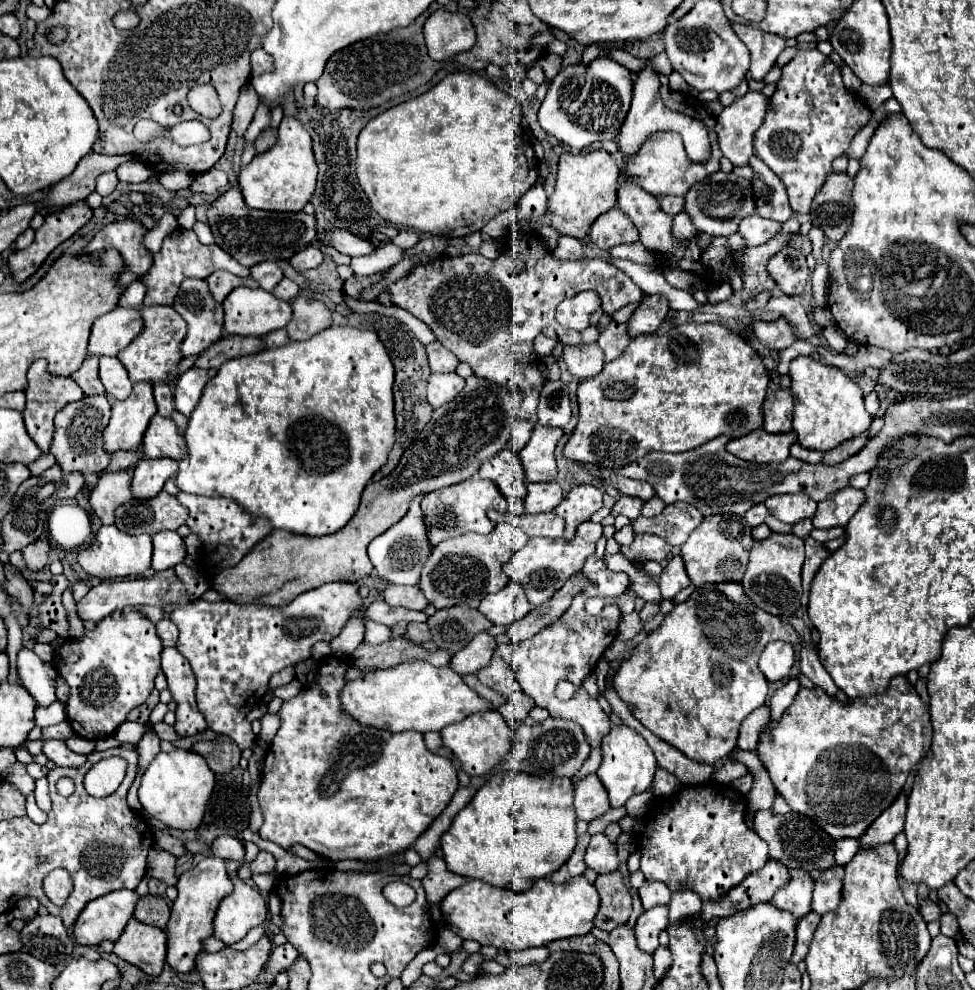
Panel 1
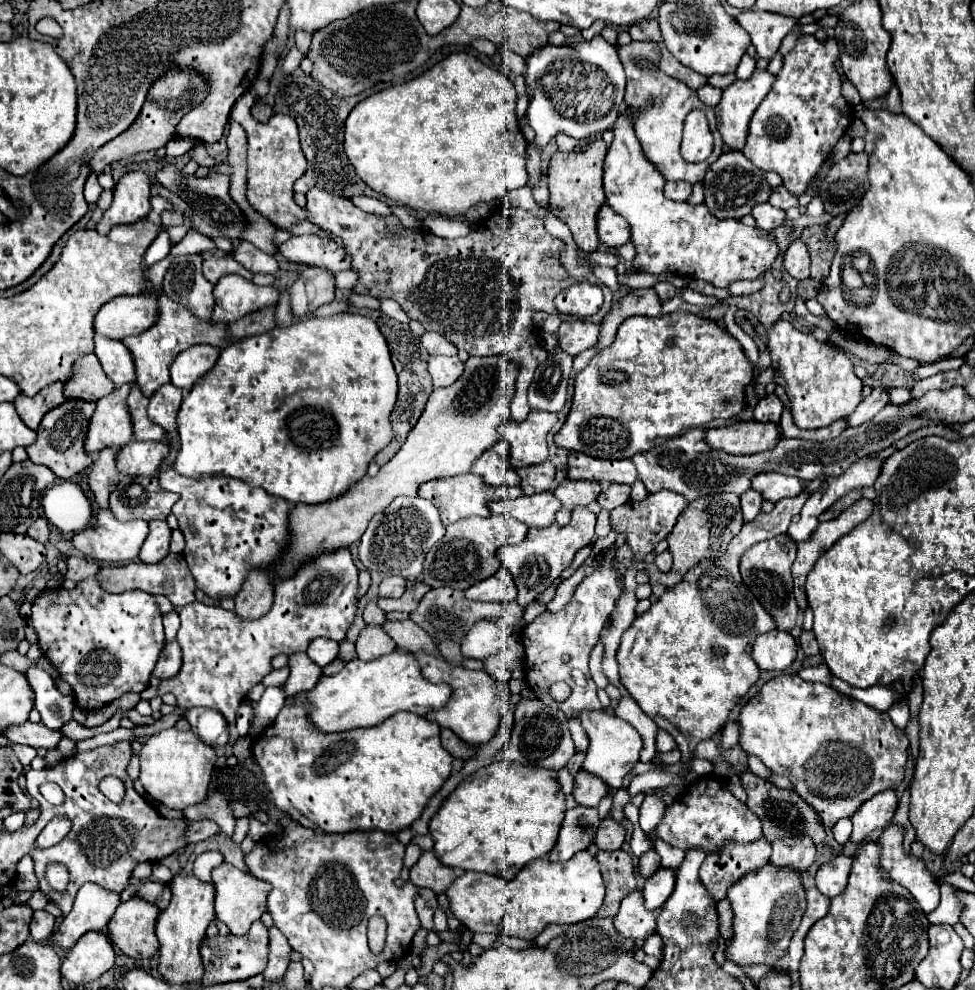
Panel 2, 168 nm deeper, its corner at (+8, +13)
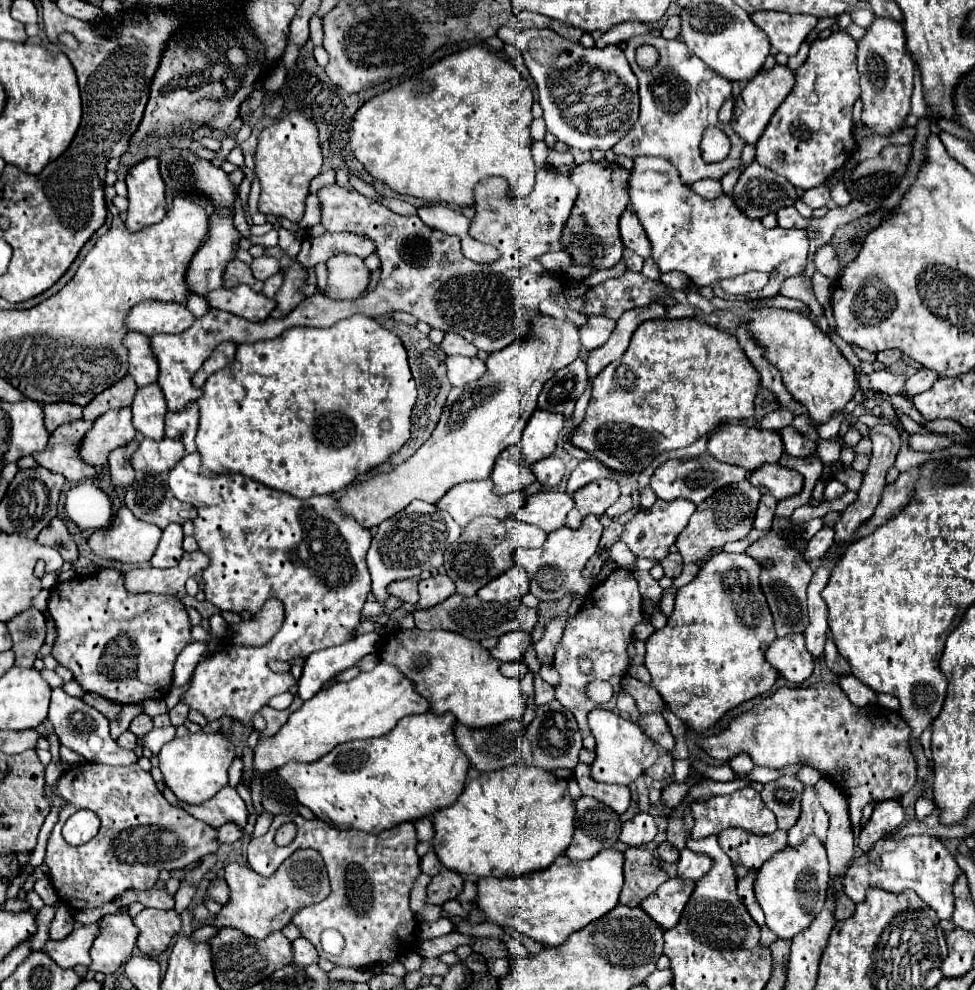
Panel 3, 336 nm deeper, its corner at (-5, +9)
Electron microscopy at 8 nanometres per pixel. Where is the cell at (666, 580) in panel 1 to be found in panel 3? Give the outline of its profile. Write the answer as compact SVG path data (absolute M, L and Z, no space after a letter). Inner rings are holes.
M669 553L669 555L661 561L661 565L663 565L663 569L665 569L665 575L671 577L671 579L675 579L675 577L681 575L683 559L681 559L679 553Z

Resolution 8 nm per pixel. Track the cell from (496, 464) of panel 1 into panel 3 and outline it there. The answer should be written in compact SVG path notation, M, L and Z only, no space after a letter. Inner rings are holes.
M519 445L507 447L495 461L491 481L495 483L495 495L507 495L513 491L523 491L527 485L535 483L533 471L521 463Z

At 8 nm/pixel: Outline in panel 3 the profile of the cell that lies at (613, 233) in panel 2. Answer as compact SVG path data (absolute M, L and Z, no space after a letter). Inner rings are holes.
M623 211L621 219L619 219L619 231L621 231L621 241L627 249L635 251L643 259L651 255L651 245L647 243L647 235L645 235L639 219L635 219L635 215L631 211Z

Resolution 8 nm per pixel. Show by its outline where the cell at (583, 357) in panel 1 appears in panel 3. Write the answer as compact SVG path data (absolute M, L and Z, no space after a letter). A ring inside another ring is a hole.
M591 315L589 321L579 329L579 337L581 337L581 349L583 351L593 351L597 347L601 347L609 335L615 329L615 321L601 317L601 315Z

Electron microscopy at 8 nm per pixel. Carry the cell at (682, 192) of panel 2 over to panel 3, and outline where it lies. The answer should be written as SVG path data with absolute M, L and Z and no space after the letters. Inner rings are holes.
M705 179L705 181L697 181L693 185L689 185L693 193L705 197L705 199L715 199L721 195L721 185L719 181L711 181L711 179Z

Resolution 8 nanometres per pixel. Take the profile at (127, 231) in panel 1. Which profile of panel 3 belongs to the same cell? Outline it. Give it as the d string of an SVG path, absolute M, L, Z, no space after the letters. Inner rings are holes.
M145 159L137 163L127 173L125 181L129 187L129 209L125 217L125 227L131 233L165 217L165 185L159 173L157 159Z

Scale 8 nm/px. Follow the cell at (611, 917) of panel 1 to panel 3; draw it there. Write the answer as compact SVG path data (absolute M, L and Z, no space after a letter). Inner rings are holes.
M631 847L625 853L625 885L621 889L619 903L627 907L639 907L639 903L649 897L661 883L667 881L661 861L645 847Z

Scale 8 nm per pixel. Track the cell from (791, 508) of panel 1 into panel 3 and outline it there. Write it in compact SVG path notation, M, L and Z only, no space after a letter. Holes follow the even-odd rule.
M767 465L759 471L751 473L749 479L755 487L763 489L765 493L771 493L775 499L787 499L803 489L803 477L795 469L787 469L783 465Z

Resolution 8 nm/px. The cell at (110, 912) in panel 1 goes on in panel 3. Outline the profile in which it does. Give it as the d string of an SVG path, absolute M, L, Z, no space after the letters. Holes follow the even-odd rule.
M99 921L91 925L79 925L75 927L65 939L61 941L47 941L45 951L51 955L51 959L61 967L75 967L75 965L89 965L89 949L99 935Z

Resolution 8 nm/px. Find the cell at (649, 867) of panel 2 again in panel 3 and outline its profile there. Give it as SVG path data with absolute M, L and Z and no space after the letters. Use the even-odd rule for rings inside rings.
M669 841L661 843L661 845L657 847L657 851L659 851L659 857L661 857L665 863L677 863L677 861L679 861L679 851L677 851L677 847L671 845Z

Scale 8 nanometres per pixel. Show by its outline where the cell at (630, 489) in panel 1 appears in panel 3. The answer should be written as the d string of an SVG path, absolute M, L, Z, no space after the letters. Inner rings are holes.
M585 459L585 461L579 461L579 465L575 467L575 471L571 473L569 481L567 481L567 493L573 495L577 489L593 483L593 481L599 481L599 479L609 479L613 471L609 467L605 467L603 463L599 463L597 459Z

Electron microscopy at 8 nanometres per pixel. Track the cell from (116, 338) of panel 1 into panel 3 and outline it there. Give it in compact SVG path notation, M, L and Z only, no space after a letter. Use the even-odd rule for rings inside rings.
M141 301L135 305L125 319L127 331L137 331L147 337L159 333L181 333L195 317L185 309L183 303L163 303L163 301Z

